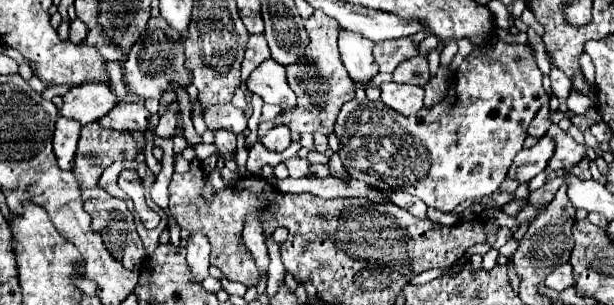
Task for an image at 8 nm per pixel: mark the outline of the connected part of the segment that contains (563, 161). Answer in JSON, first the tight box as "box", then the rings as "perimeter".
{"box":[547,123,587,170],"perimeter":[[[552,123],[547,132],[547,136],[555,138],[555,154],[549,162],[551,170],[559,170],[559,168],[573,168],[575,164],[579,164],[585,156],[587,156],[587,146],[585,144],[577,144],[567,132],[563,132],[558,124]]]}

